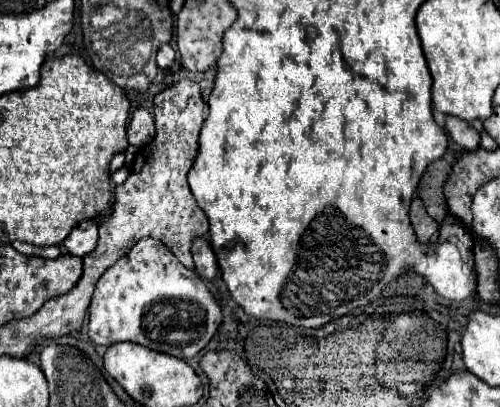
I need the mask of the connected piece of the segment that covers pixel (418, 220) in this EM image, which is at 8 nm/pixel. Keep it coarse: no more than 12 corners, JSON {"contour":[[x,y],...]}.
{"contour":[[420,197],[412,199],[410,221],[418,241],[428,243],[438,223]]}

